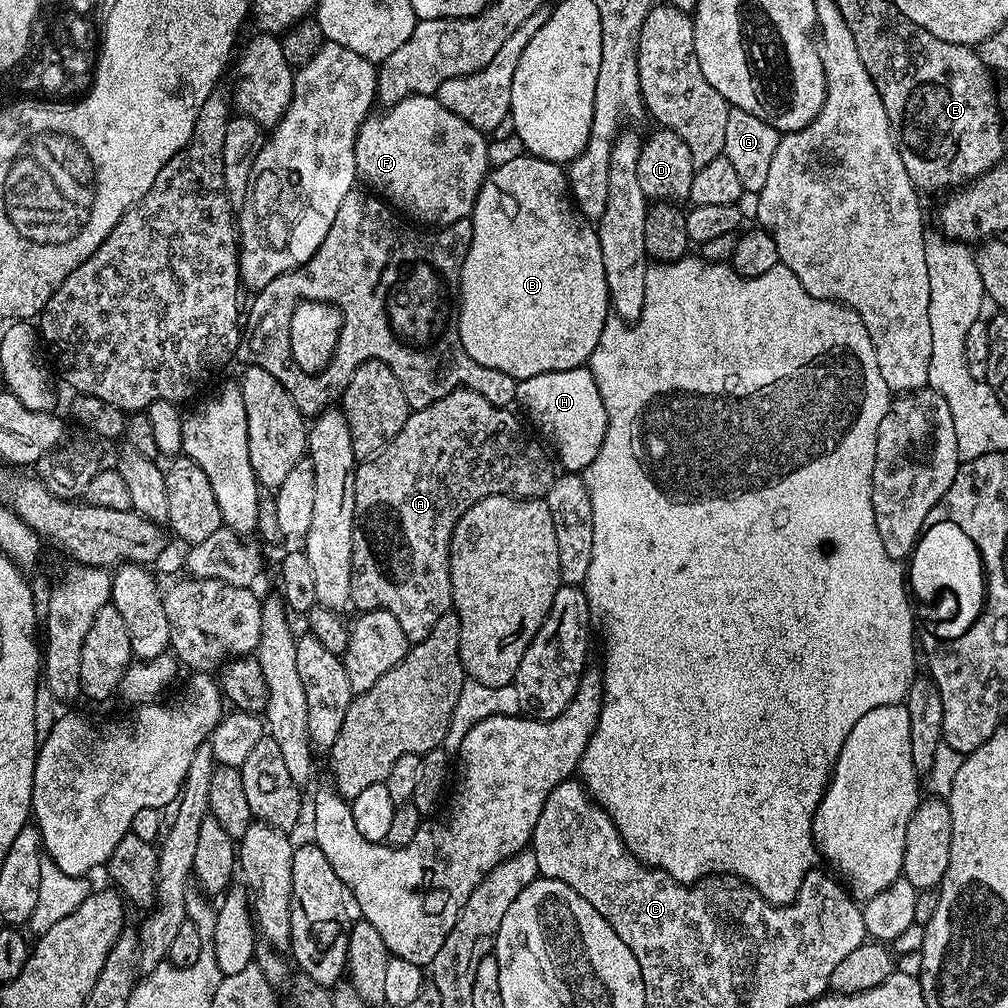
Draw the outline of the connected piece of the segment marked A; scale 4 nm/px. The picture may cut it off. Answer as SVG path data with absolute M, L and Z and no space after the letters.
M459 388L446 394L446 398L438 398L438 402L430 402L430 406L409 411L402 430L398 430L398 434L394 434L392 441L378 455L357 463L356 477L354 478L354 546L352 547L352 573L350 574L350 604L353 609L356 607L356 610L360 612L369 612L375 608L381 608L394 614L394 618L398 618L409 642L425 640L430 634L430 630L434 630L434 622L438 622L438 618L442 618L442 614L446 614L452 608L450 542L458 518L462 518L462 514L466 514L466 510L470 510L470 506L474 506L474 502L487 496L511 494L521 498L544 498L547 497L552 485L554 479L553 457L549 455L545 445L539 439L532 440L533 433L527 427L524 429L520 425L521 417L517 416L508 408L499 408L486 402L486 398L482 398L482 394L478 394L474 390Z

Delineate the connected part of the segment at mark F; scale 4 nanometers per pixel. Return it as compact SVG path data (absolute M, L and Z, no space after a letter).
M435 95L408 96L402 102L391 105L384 117L369 115L361 124L356 135L354 158L356 174L364 180L373 193L379 194L393 209L405 212L405 217L424 226L447 226L467 220L472 215L472 208L488 177L488 144L485 133L480 132L470 122L458 118Z

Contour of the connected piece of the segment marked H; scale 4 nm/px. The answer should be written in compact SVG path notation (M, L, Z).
M587 367L558 370L557 372L547 372L546 374L534 374L534 378L521 380L516 386L515 403L524 407L525 413L523 412L523 415L525 417L528 415L532 419L533 425L531 424L531 427L537 433L539 433L538 431L541 432L539 435L543 437L547 447L554 453L559 467L560 464L564 467L561 469L565 473L580 474L583 473L585 468L592 467L592 462L604 441L604 435L608 432L608 415L602 402L602 394L598 394L598 386Z

